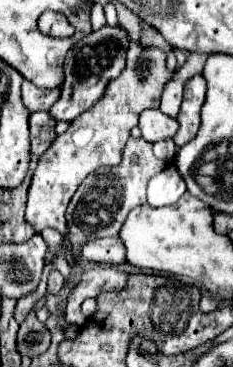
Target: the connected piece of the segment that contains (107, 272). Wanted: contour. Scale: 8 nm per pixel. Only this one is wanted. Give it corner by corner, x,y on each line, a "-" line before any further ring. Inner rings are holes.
97,267
83,271
79,283
67,297
65,321
71,325
83,325
85,317
81,313
81,303
89,297
99,297
105,291
123,291
127,285
127,273
117,267

